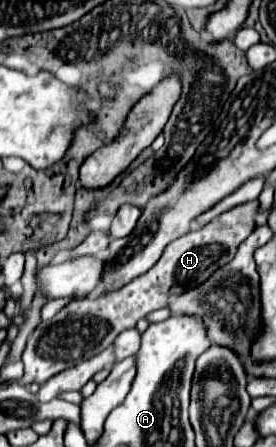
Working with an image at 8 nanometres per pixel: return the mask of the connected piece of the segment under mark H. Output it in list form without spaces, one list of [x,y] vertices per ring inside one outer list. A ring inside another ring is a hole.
[[[258,200],[234,206],[232,210],[208,222],[204,228],[188,232],[182,238],[170,242],[156,266],[150,272],[134,278],[130,284],[114,292],[102,294],[98,298],[76,300],[62,312],[58,312],[52,320],[40,322],[38,330],[34,330],[22,354],[24,378],[20,380],[20,384],[44,384],[58,372],[72,368],[84,360],[90,360],[92,356],[106,350],[122,330],[134,328],[136,322],[148,312],[168,306],[170,298],[178,298],[178,294],[184,294],[206,282],[218,270],[218,266],[224,266],[234,258],[238,246],[252,234],[258,210]]]

